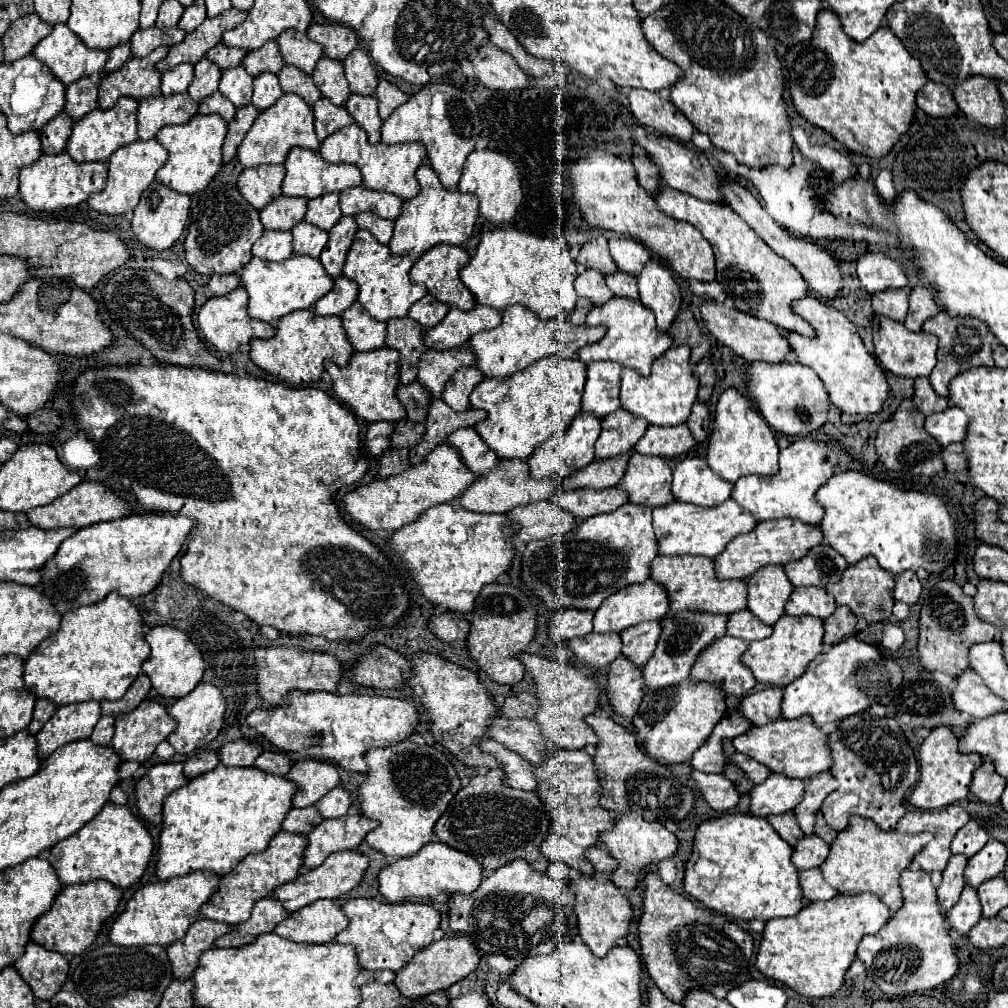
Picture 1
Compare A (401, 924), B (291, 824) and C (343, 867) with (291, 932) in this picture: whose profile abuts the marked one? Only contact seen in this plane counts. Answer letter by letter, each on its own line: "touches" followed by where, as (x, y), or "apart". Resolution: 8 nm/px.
A: touches (347, 924)
B: apart
C: touches (312, 903)

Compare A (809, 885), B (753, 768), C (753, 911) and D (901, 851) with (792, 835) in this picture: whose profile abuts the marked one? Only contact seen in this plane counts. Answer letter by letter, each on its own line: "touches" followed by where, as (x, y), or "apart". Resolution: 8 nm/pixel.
A: apart
B: apart
C: touches (778, 833)
D: apart

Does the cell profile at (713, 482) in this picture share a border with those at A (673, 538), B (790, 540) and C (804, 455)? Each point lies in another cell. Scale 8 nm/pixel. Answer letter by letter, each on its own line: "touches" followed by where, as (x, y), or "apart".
A: touches (701, 506)
B: apart
C: touches (731, 490)

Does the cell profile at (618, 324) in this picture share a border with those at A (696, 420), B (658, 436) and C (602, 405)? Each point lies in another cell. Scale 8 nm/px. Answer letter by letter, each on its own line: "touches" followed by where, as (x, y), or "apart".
A: apart
B: apart
C: touches (607, 359)

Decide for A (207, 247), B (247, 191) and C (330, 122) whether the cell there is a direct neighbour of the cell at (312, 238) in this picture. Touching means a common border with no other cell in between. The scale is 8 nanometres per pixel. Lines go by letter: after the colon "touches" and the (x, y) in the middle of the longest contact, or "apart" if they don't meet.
A: apart
B: apart
C: apart

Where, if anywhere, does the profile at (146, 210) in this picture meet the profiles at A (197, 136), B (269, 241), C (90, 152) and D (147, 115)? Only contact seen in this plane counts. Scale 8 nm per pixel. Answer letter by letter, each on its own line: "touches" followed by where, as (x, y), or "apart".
A: touches (171, 188)
B: apart
C: apart
D: apart

